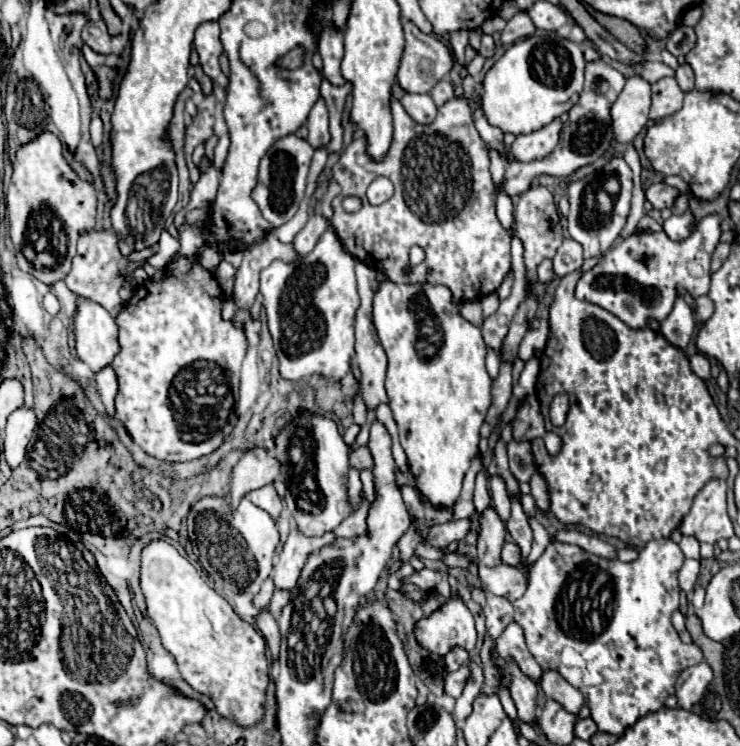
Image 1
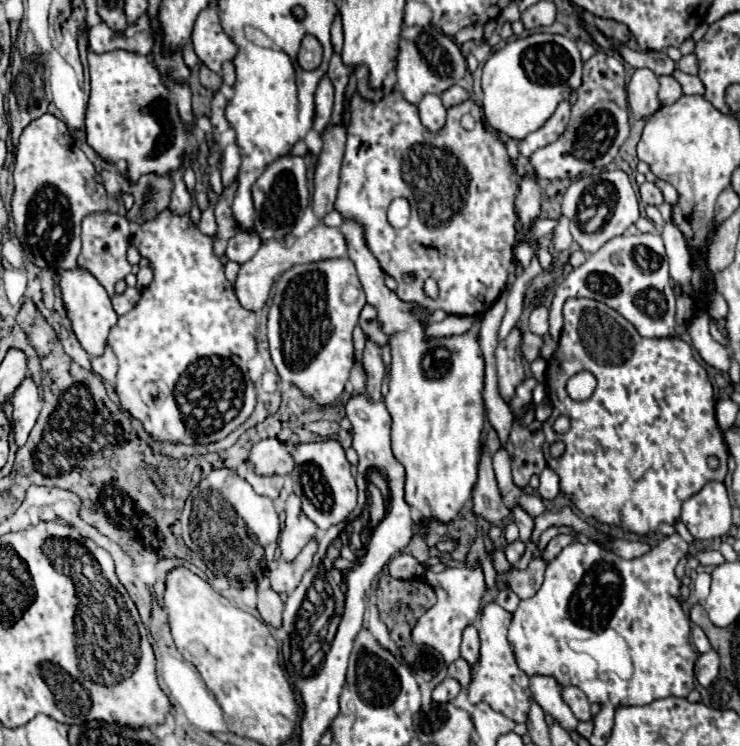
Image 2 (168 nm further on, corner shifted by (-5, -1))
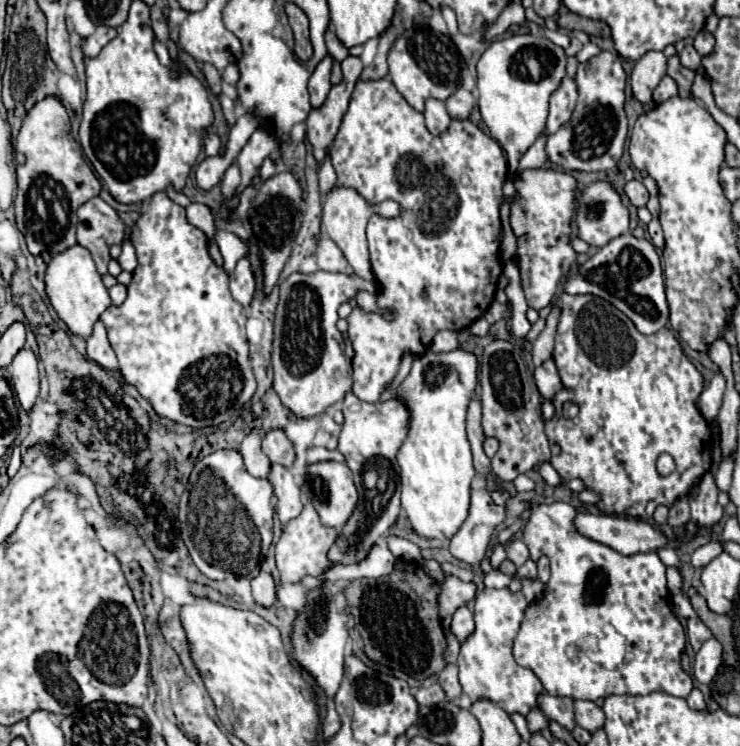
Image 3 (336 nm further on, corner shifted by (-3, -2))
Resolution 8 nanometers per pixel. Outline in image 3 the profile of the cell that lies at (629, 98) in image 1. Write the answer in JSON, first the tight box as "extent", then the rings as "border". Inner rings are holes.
{"extent":[631,51,667,105],"border":[[[661,51],[645,53],[631,73],[631,89],[633,97],[643,105],[653,105],[653,89],[659,85],[661,77],[667,69],[667,57]]]}

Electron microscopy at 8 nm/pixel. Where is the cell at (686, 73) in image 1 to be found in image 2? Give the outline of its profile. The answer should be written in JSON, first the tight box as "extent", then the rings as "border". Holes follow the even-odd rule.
{"extent":[677,54,697,74],"border":[[[685,54],[685,56],[681,56],[677,68],[685,74],[697,74],[697,58],[693,54]]]}

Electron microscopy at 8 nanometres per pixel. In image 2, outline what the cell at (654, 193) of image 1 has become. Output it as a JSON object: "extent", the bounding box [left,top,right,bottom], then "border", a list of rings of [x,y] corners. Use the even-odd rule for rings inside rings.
{"extent":[639,182,663,206],"border":[[[643,182],[639,186],[639,196],[641,196],[643,204],[653,204],[653,206],[663,204],[663,196],[661,196],[659,188],[653,182]]]}

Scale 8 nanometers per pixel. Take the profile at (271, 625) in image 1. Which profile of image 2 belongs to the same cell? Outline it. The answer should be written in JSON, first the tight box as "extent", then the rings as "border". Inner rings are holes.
{"extent":[257,588,283,628],"border":[[[267,588],[267,590],[261,590],[259,592],[259,598],[257,598],[257,610],[261,614],[261,618],[279,628],[281,626],[281,612],[283,612],[283,602],[279,598],[279,594],[273,590],[273,588]]]}

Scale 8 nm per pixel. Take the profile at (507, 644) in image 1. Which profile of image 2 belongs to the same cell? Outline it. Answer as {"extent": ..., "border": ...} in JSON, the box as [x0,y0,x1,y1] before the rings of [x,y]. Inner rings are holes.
{"extent":[531,676,579,730],"border":[[[533,676],[531,678],[531,694],[533,700],[543,708],[545,714],[553,716],[565,730],[575,730],[579,720],[573,716],[571,708],[561,698],[561,684],[555,682],[553,676]]]}

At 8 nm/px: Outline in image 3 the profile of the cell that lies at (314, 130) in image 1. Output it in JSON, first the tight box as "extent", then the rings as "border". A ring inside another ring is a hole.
{"extent":[309,55,333,109],"border":[[[327,55],[317,69],[313,71],[311,79],[309,79],[309,95],[311,95],[311,107],[319,109],[325,103],[325,97],[329,95],[331,83],[329,83],[329,75],[331,75],[331,63],[333,59]]]}

